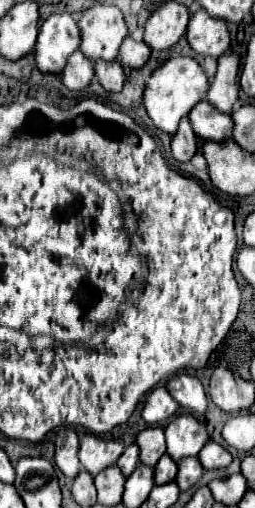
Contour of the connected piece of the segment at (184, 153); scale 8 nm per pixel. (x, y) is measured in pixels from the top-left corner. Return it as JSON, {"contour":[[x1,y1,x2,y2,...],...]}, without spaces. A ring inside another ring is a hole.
{"contour":[[183,117,177,133,171,139,171,153,177,161,191,161,197,151,197,137,189,125,189,119]]}

